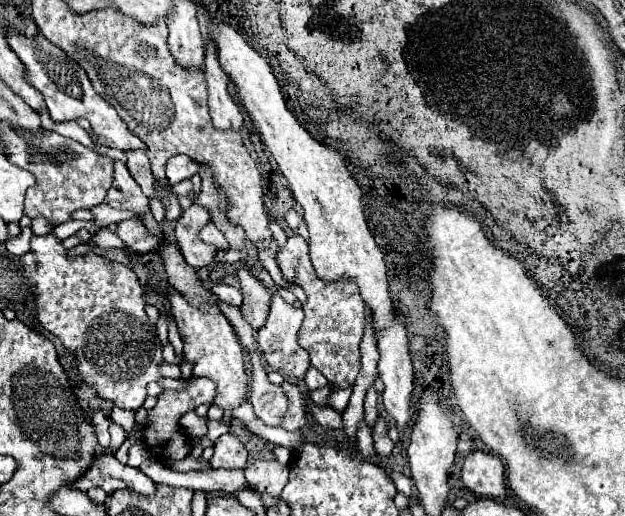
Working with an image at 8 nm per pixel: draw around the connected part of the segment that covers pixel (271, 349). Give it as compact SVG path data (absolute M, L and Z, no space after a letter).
M265 287L265 291L269 293L269 315L267 315L267 323L257 331L257 343L263 351L263 359L273 367L283 371L285 375L303 381L305 371L309 369L309 357L307 351L299 345L299 327L303 321L303 309L297 309L293 305L287 305L279 293L269 291Z

